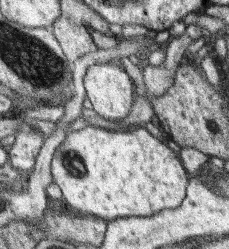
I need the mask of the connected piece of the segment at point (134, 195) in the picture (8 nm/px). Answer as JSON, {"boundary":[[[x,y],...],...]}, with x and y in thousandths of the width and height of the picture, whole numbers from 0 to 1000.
{"boundary":[[[389,506],[293,534],[288,562],[253,586],[223,651],[227,731],[262,755],[266,823],[328,851],[445,871],[467,892],[537,871],[642,871],[773,835],[812,795],[825,707],[790,651],[738,586],[659,546],[629,506],[541,530]]]}

